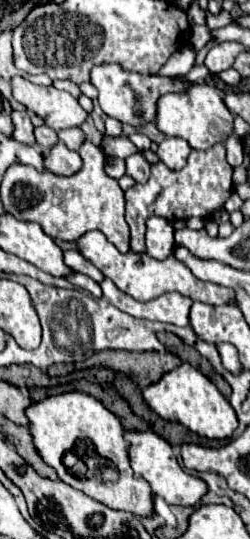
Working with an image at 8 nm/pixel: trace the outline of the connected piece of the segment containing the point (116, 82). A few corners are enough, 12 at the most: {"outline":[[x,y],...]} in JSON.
{"outline":[[118,65],[92,69],[108,117],[140,127],[156,101],[190,83],[138,75]]}

